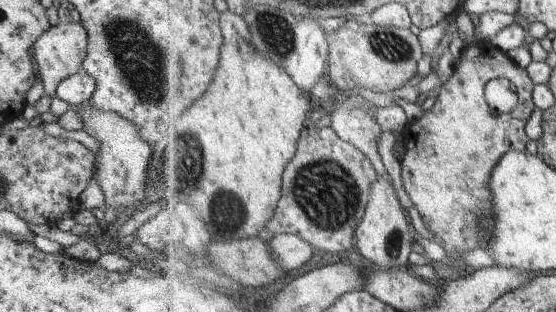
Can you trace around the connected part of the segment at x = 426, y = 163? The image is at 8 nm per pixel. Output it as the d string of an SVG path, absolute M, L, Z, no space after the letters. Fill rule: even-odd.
M478 41L466 45L462 55L454 63L454 72L440 88L440 97L434 107L429 109L419 120L409 123L401 133L406 155L401 162L403 187L408 193L413 206L417 209L434 238L448 251L450 258L461 262L459 255L478 247L487 247L496 233L495 206L493 191L488 189L490 173L498 162L510 150L526 152L528 133L526 123L532 117L537 105L533 98L535 83L527 68L517 65L504 50L495 46L492 41ZM508 77L516 88L518 97L516 107L505 113L494 111L486 99L486 85L492 79Z

